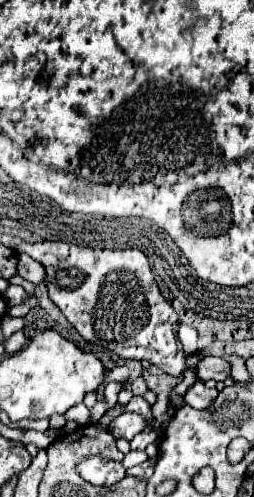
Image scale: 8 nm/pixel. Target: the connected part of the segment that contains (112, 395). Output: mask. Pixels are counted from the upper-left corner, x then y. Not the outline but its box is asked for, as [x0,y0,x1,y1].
[104,382,122,408]

